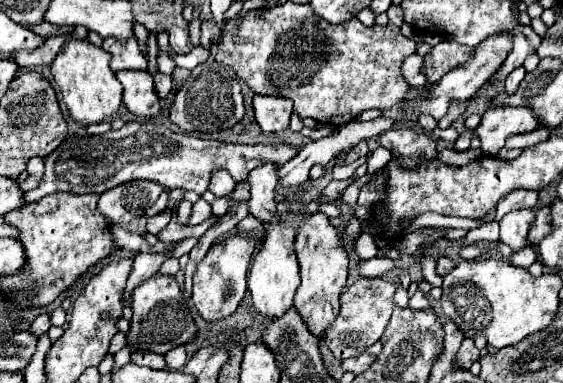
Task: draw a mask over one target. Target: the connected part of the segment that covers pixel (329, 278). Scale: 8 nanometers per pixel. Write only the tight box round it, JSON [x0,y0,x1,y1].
[294,213,348,335]

